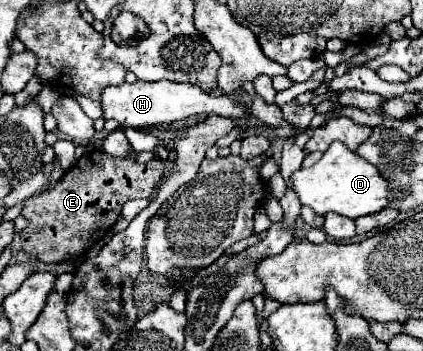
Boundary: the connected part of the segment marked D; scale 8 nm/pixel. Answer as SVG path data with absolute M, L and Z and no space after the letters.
M333 141L325 155L313 167L295 171L291 181L303 205L311 207L319 215L335 211L351 219L373 215L377 211L387 209L393 193L389 181L379 173L379 169L363 157L359 157L357 153L349 151L341 141Z

